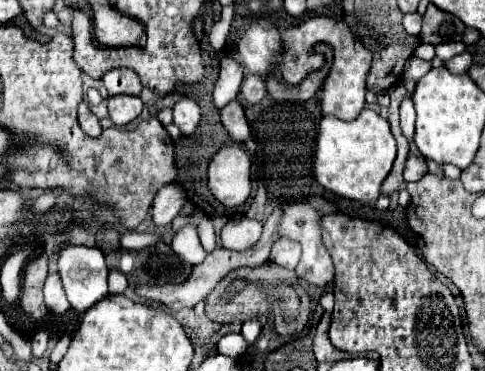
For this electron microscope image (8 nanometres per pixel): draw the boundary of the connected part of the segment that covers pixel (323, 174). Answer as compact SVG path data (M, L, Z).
M364 108L352 122L338 120L336 116L324 116L316 140L314 176L318 184L342 198L362 204L376 202L380 196L380 186L390 174L392 162L396 158L396 142L388 120L368 108Z

